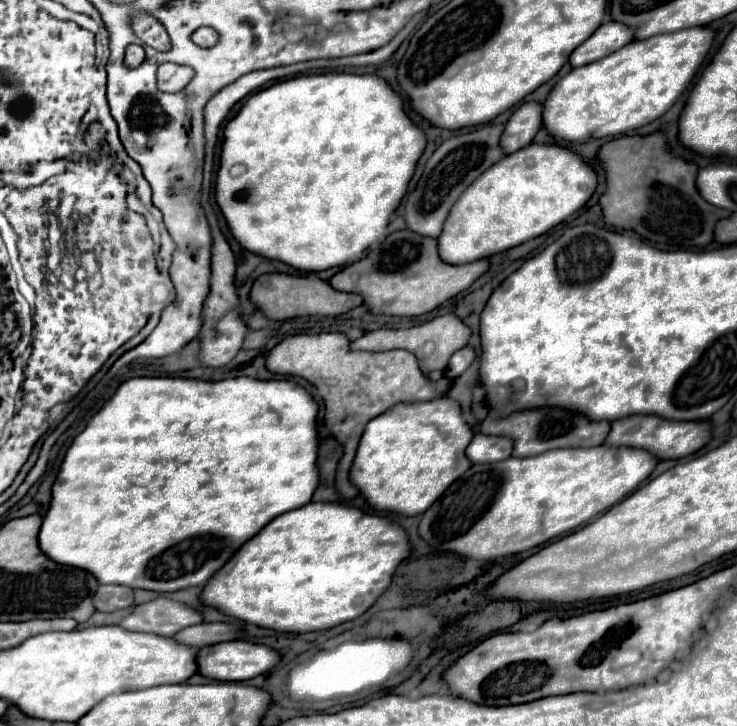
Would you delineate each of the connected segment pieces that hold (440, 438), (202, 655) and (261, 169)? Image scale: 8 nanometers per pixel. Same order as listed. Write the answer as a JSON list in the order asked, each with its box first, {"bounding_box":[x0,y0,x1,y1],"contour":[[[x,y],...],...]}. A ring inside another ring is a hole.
[{"bounding_box":[351,397,473,515],"contour":[[[441,397],[423,403],[397,403],[387,409],[383,415],[371,419],[361,437],[353,467],[351,467],[351,483],[359,487],[361,495],[367,503],[377,511],[393,511],[401,515],[419,515],[443,495],[443,491],[459,479],[465,471],[473,467],[467,459],[465,449],[473,439],[473,431],[469,423],[463,419],[461,405],[451,397]]]},{"bounding_box":[197,641,281,681],"contour":[[[227,641],[227,643],[217,643],[211,647],[203,647],[197,655],[199,663],[199,673],[207,675],[217,681],[247,681],[257,675],[263,675],[271,671],[277,663],[281,661],[281,655],[267,645],[257,645],[249,641]]]},{"bounding_box":[217,73,427,271],"contour":[[[323,73],[323,75],[303,75],[287,81],[279,81],[271,87],[265,87],[251,95],[241,111],[227,123],[225,141],[221,147],[221,167],[217,173],[217,203],[229,223],[233,237],[251,253],[263,255],[267,259],[279,259],[295,269],[303,271],[323,271],[329,267],[345,267],[363,257],[363,251],[387,237],[387,227],[403,197],[407,195],[409,181],[417,169],[417,161],[421,159],[427,137],[425,133],[409,119],[403,107],[403,99],[391,89],[391,85],[377,75],[353,75],[353,73]],[[245,165],[245,173],[233,177],[231,167]]]}]

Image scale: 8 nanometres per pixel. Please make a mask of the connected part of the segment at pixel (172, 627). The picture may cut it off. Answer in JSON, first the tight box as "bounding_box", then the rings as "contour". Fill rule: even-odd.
{"bounding_box":[121,597,203,637],"contour":[[[157,597],[149,603],[137,605],[133,613],[121,621],[121,625],[127,631],[143,631],[163,637],[173,637],[183,627],[191,627],[201,621],[203,621],[201,611],[177,603],[169,597]]]}

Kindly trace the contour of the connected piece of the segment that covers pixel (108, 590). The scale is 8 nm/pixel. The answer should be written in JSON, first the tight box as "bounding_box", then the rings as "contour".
{"bounding_box":[93,585,133,611],"contour":[[[99,585],[93,597],[97,611],[117,611],[133,605],[133,589],[123,585]]]}

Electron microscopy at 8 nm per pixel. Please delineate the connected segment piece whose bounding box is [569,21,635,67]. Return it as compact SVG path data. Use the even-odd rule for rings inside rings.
M607 21L587 41L583 41L573 51L569 63L573 67L589 65L589 63L593 63L597 59L603 59L603 57L619 51L621 47L625 47L633 39L635 39L635 35L631 35L631 31L627 31L627 27L621 27L621 23Z

